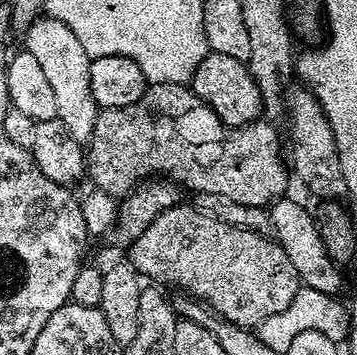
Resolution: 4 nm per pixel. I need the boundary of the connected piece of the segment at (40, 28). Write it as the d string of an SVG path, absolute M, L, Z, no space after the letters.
M47 16L37 18L23 38L23 49L30 56L34 56L34 60L38 60L38 65L42 68L50 88L54 88L54 101L58 107L56 117L62 120L62 124L66 124L74 140L78 140L81 144L88 143L94 132L98 107L90 92L92 59L89 58L86 48L82 48L78 36L74 36L74 32L66 28L66 24Z

